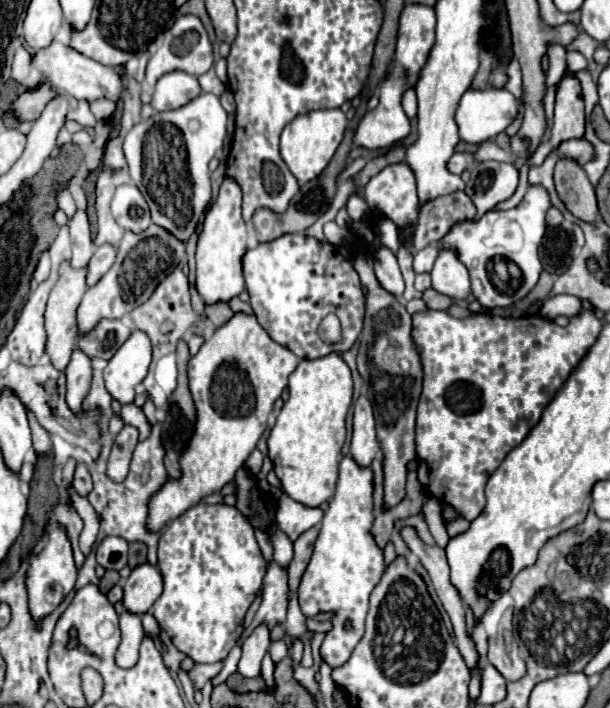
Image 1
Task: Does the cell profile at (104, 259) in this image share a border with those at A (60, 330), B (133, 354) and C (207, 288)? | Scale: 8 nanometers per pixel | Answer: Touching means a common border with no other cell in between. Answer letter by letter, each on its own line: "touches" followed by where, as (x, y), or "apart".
A: touches (86, 277)
B: apart
C: apart

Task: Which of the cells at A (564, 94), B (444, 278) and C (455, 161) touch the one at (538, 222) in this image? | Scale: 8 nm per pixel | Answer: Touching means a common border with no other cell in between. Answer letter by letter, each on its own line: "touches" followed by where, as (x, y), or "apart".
A: touches (516, 205)
B: touches (462, 262)
C: apart

